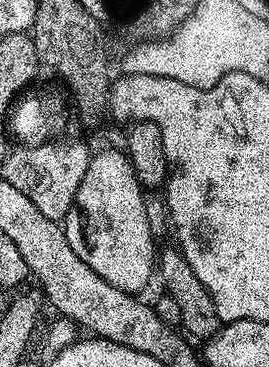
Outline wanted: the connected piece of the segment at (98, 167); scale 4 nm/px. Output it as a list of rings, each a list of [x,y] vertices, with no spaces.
[[[110,149],[107,153],[95,152],[88,163],[88,171],[76,191],[76,216],[74,225],[65,226],[66,238],[80,257],[100,277],[117,289],[126,293],[137,294],[150,281],[150,272],[156,269],[156,248],[154,237],[150,234],[150,217],[146,214],[144,190],[138,184],[136,175],[130,166],[130,159],[125,152]]]

